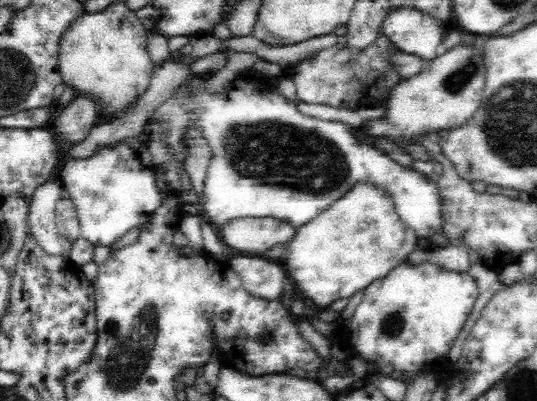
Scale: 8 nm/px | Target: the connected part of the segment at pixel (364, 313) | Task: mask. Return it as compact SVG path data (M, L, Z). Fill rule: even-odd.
M403 261L385 277L372 281L365 288L365 299L357 305L352 317L345 321L345 325L339 327L343 330L339 333L336 344L347 351L348 359L353 356L366 359L374 364L373 373L379 372L385 377L401 379L405 385L409 378L427 372L433 372L437 378L444 380L445 371L450 368L447 354L471 315L477 296L477 284L469 272L449 271L429 262L410 264Z

